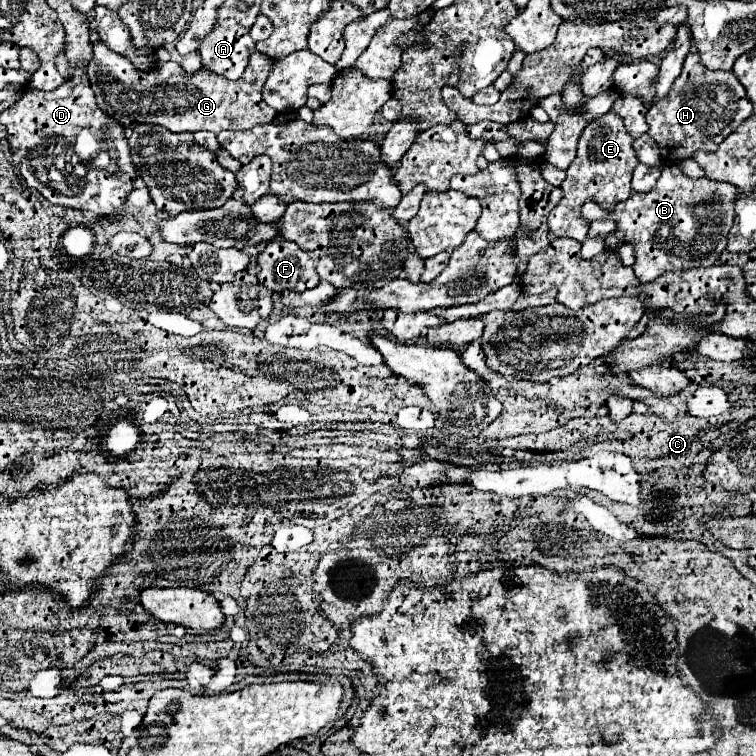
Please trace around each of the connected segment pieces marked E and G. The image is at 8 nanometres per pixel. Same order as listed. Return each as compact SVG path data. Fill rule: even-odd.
M608 112L592 120L578 140L578 154L566 170L566 180L562 182L562 200L548 216L548 226L556 236L574 238L578 242L586 240L590 222L582 218L582 204L596 202L600 208L612 212L614 204L626 200L632 194L632 172L638 164L638 156L632 148L634 138L624 130L624 124L618 114Z
M94 40L92 50L94 54L86 66L86 74L96 102L100 110L126 128L134 128L136 124L158 124L172 132L210 130L218 134L222 130L248 130L256 124L268 124L276 116L276 110L272 110L260 94L264 78L268 78L272 68L272 58L260 52L252 54L242 78L232 82L204 68L186 76L178 62L164 62L152 72L140 72L130 60L106 48L100 40Z

